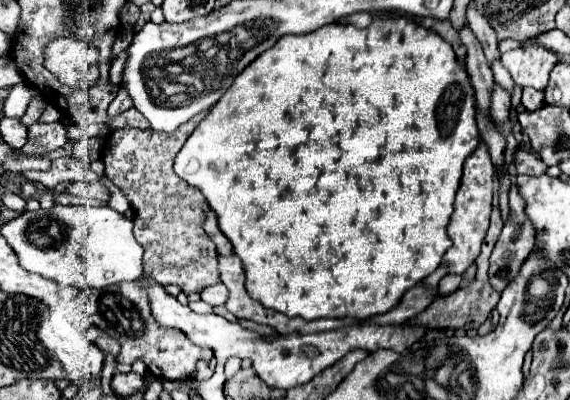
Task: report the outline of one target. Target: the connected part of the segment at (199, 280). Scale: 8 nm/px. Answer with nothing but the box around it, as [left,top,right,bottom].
[100,111,220,295]

